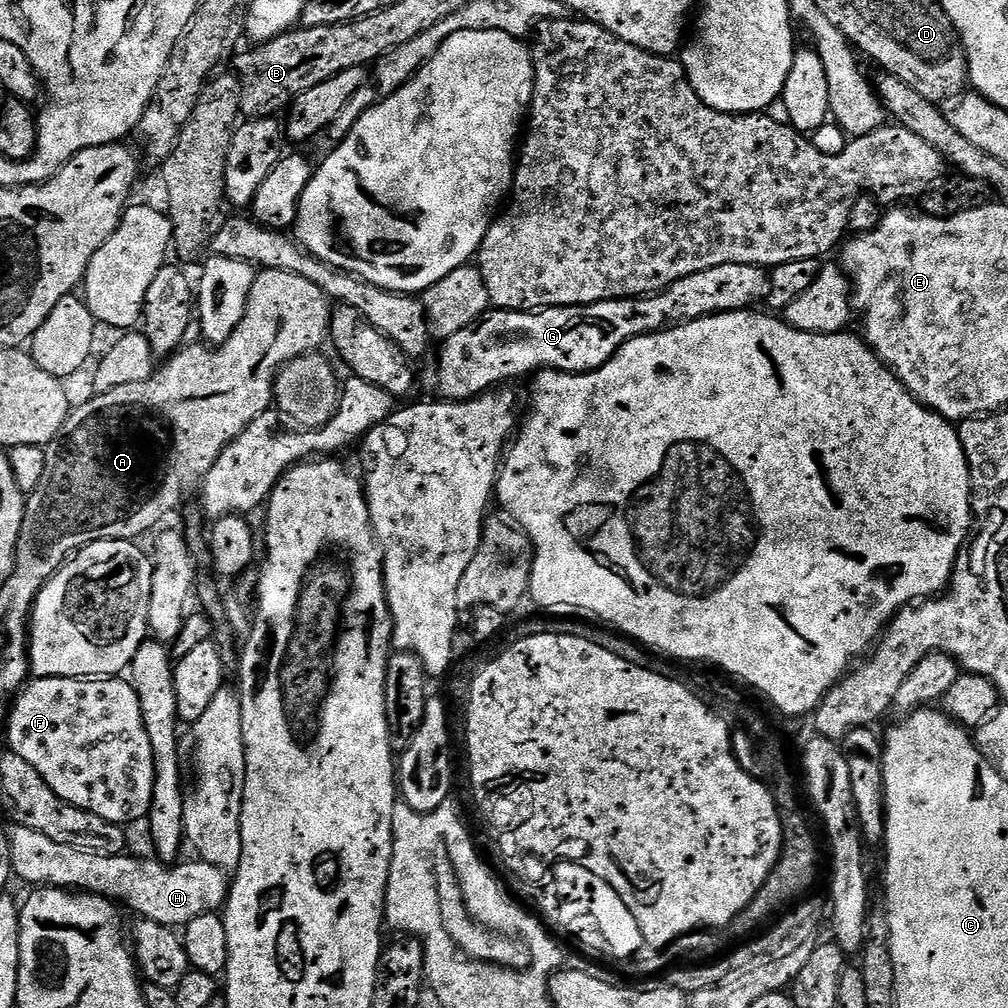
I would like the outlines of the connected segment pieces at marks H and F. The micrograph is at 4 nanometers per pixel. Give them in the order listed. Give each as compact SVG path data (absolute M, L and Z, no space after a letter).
M16 826L16 829L8 832L8 845L12 870L17 881L25 880L26 883L32 884L31 886L79 890L94 896L105 896L110 901L119 902L125 909L133 908L137 917L153 920L167 928L180 930L185 924L194 922L194 918L202 918L202 914L219 913L228 899L229 877L221 868L210 866L199 858L193 859L193 864L180 862L169 866L156 858L139 860L136 856L128 856L129 854L104 856L101 852L91 852L66 846L62 842L54 842L54 838L46 838L46 834L38 834L38 830L23 826Z
M75 676L33 679L11 705L8 726L7 747L18 758L26 758L58 798L121 826L147 817L154 794L154 750L150 750L150 734L146 732L140 699L127 679Z

